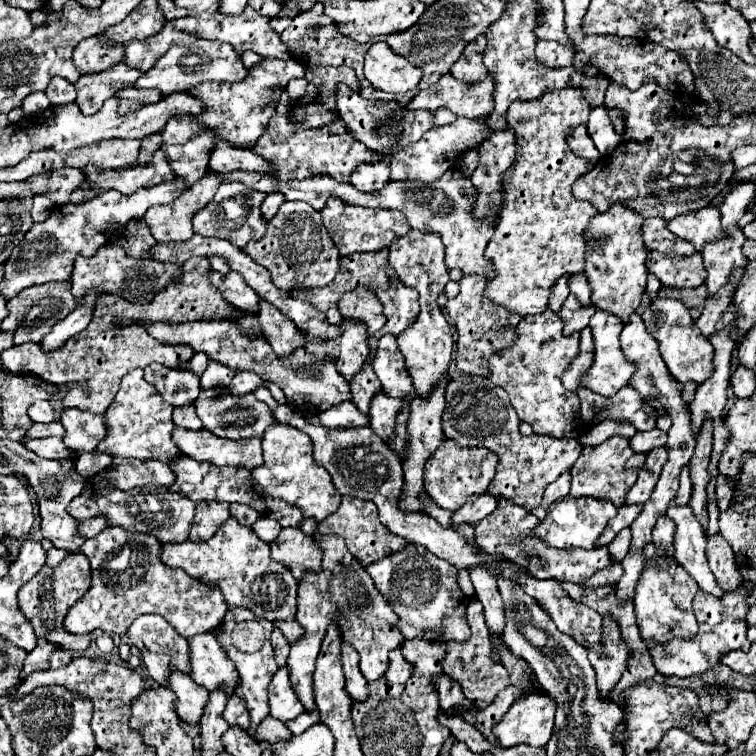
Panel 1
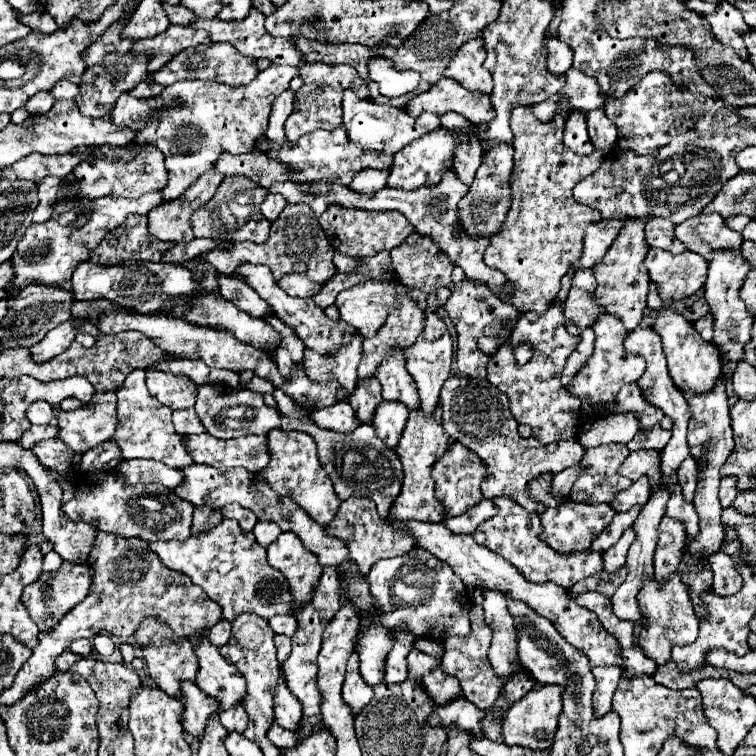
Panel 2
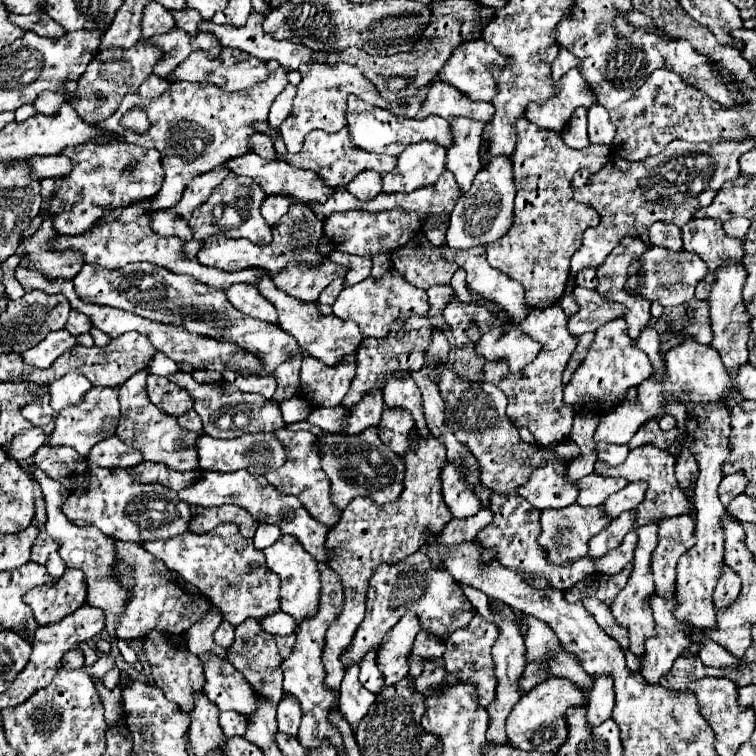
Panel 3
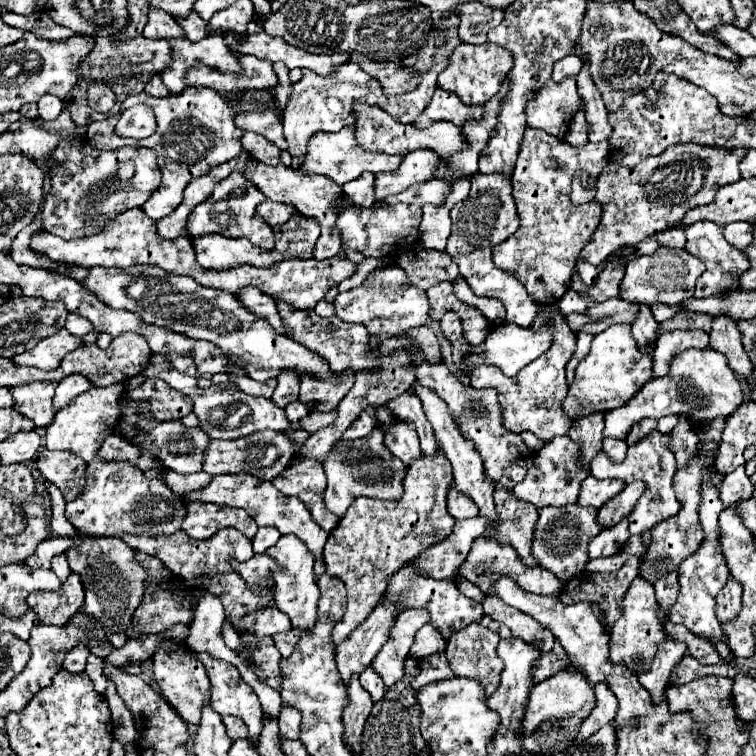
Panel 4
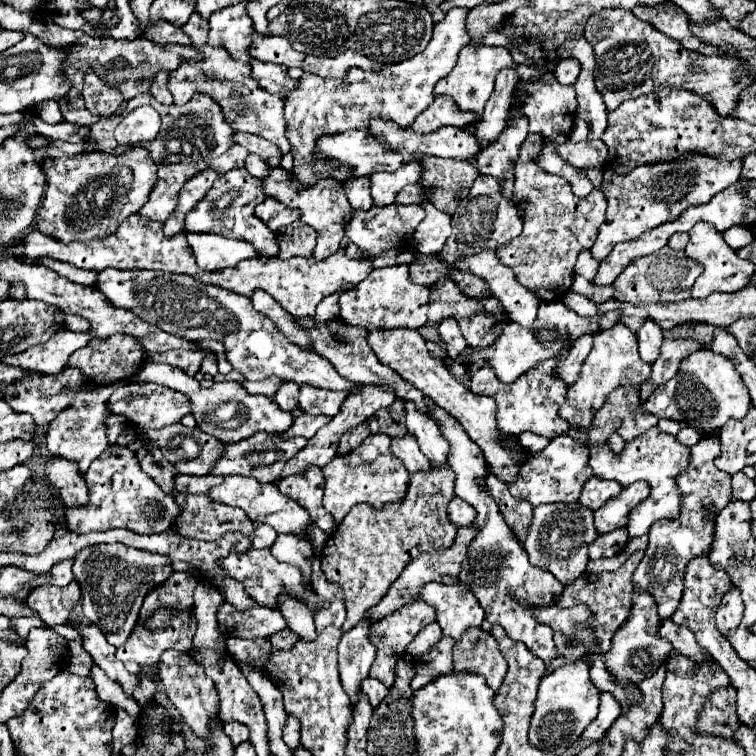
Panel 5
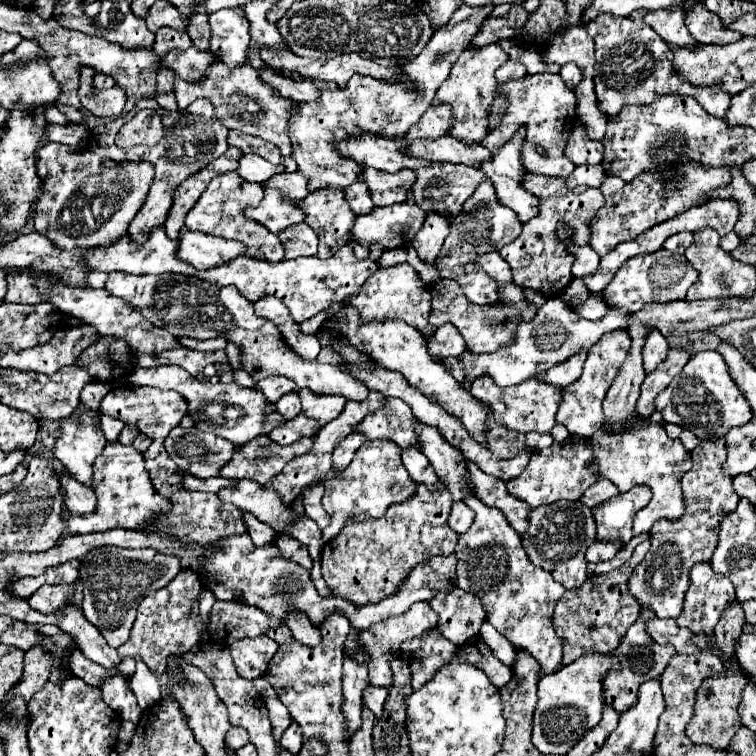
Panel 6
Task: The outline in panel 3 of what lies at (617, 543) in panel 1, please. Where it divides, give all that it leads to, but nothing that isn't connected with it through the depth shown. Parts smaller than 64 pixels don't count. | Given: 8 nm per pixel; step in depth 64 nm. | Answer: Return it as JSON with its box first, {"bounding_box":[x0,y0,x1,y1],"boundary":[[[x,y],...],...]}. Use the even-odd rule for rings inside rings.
{"bounding_box":[596,530,638,574],"boundary":[[[630,530],[624,536],[624,540],[622,540],[622,544],[618,548],[614,548],[612,552],[606,552],[602,558],[598,558],[596,570],[600,570],[602,574],[618,574],[632,560],[636,540],[638,540],[636,530]]]}

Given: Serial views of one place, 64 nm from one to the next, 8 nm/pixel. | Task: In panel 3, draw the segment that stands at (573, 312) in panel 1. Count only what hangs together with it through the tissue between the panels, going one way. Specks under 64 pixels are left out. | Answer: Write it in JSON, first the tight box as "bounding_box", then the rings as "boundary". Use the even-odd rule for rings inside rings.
{"bounding_box":[568,286,620,336],"boundary":[[[576,286],[572,290],[574,300],[578,302],[578,312],[568,318],[568,332],[580,336],[584,332],[594,332],[600,324],[620,318],[620,308],[616,304],[600,298],[594,290],[584,290]]]}

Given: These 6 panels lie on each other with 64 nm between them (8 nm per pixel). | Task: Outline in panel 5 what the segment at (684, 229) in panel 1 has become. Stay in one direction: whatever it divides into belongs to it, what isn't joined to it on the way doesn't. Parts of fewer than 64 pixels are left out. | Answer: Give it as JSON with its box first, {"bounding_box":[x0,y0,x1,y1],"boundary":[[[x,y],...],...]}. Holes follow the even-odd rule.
{"bounding_box":[684,222,754,298],"boundary":[[[706,222],[696,224],[690,230],[690,242],[688,242],[684,252],[688,258],[694,258],[696,262],[700,262],[704,266],[704,272],[698,276],[696,284],[692,286],[692,298],[706,298],[714,292],[738,292],[744,286],[748,286],[748,276],[754,270],[750,260],[738,258],[736,250],[732,250],[724,242],[722,234],[716,228],[712,228],[712,224],[706,224]]]}

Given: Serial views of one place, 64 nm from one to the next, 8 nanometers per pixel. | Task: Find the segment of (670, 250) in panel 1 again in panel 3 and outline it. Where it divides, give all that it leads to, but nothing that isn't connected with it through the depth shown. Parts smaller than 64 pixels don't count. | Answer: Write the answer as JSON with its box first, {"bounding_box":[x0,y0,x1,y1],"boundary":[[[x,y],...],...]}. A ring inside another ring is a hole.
{"bounding_box":[648,222,682,250],"boundary":[[[654,222],[648,230],[648,242],[652,246],[660,246],[666,250],[682,250],[682,240],[680,240],[680,228],[670,224],[670,222]]]}

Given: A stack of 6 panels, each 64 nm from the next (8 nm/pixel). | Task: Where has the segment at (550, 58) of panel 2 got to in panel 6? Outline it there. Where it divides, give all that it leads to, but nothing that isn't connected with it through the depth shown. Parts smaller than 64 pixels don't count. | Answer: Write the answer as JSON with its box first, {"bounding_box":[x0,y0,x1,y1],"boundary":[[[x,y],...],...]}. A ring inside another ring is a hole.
{"bounding_box":[560,62,582,88],"boundary":[[[568,62],[568,64],[564,64],[562,68],[560,68],[560,78],[564,80],[564,84],[568,86],[568,88],[576,88],[576,84],[582,80],[582,76],[580,76],[580,68],[576,66],[576,64],[572,64],[572,62]]]}

